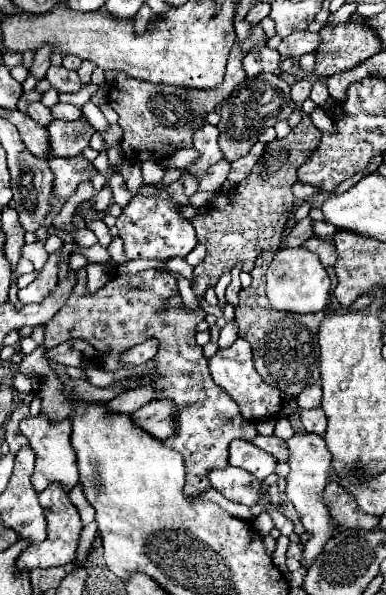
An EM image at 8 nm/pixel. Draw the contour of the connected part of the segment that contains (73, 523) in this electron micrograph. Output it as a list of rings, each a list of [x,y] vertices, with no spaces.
[[[48,485],[40,495],[40,505],[44,509],[46,521],[48,521],[48,537],[42,543],[34,543],[28,549],[24,549],[16,561],[18,569],[34,569],[34,567],[58,567],[58,565],[66,565],[72,563],[76,557],[76,549],[78,549],[78,537],[82,531],[82,523],[78,517],[78,511],[74,509],[74,505],[68,499],[68,493],[62,491],[62,485]]]

